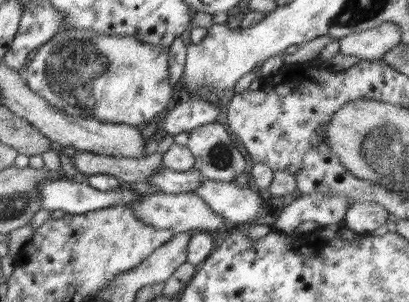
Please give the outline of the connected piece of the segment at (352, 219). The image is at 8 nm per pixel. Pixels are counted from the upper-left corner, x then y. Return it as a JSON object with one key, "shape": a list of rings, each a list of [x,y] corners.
{"shape":[[[363,201],[350,205],[344,213],[344,223],[356,233],[371,234],[378,227],[388,223],[389,211],[375,201]]]}

